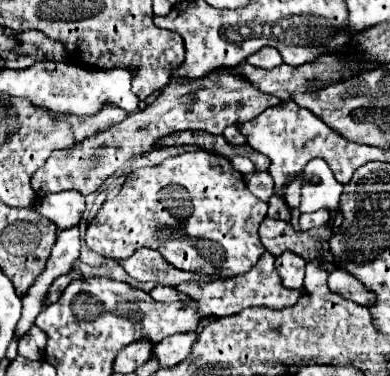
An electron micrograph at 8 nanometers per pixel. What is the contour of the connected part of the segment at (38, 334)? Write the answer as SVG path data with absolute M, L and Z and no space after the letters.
M36 324L18 340L18 354L28 358L28 360L40 360L44 358L44 348L46 348L48 336L42 332Z

